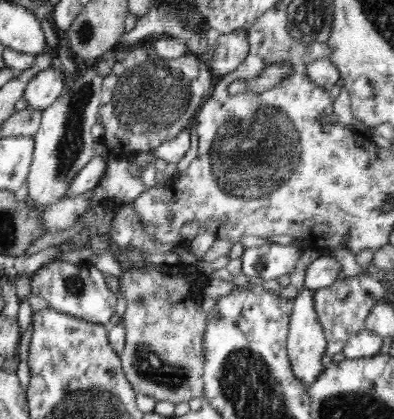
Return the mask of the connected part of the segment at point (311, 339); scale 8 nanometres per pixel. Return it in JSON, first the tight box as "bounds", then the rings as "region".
{"bounds":[286,287,326,391],"region":[[[303,287],[294,297],[286,341],[287,355],[291,362],[293,375],[305,384],[305,389],[307,389],[307,391],[311,382],[325,367],[325,365],[322,364],[322,359],[326,352],[326,337],[324,336],[323,326],[315,313],[315,306],[313,306],[313,293],[313,290]]]}

